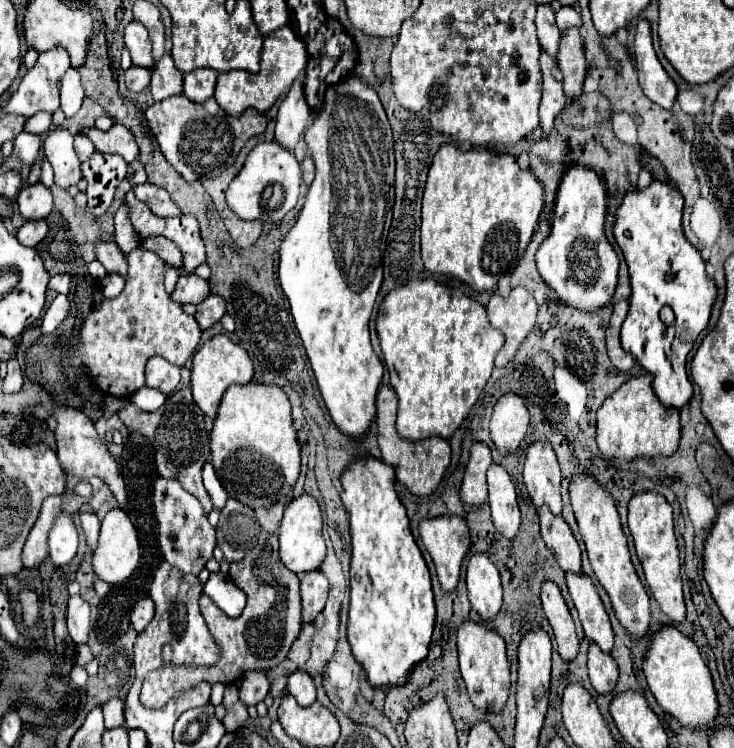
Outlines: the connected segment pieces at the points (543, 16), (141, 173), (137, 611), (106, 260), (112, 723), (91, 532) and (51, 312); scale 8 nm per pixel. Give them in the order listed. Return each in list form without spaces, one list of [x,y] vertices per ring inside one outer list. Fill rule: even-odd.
[[[541,3],[537,7],[537,19],[535,19],[535,25],[537,25],[537,35],[539,35],[539,43],[541,47],[557,57],[557,47],[559,47],[559,27],[555,23],[555,13],[551,9],[551,5],[547,3]]]
[[[133,163],[133,165],[131,165],[131,173],[127,175],[127,181],[131,183],[131,187],[135,187],[135,185],[147,181],[147,173],[145,173],[145,169],[143,169],[141,163],[137,163],[137,165]]]
[[[149,597],[145,599],[139,599],[131,611],[131,625],[133,629],[139,633],[147,627],[147,623],[153,619],[153,613],[155,613],[155,605],[151,603]]]
[[[95,239],[95,255],[97,255],[97,261],[101,261],[105,265],[107,271],[119,271],[121,275],[127,273],[125,253],[117,247],[115,241]]]
[[[111,699],[103,705],[103,715],[105,715],[105,727],[125,727],[124,701],[121,699]]]
[[[81,513],[81,523],[83,523],[83,531],[87,537],[87,545],[89,549],[95,547],[95,539],[99,537],[99,519],[95,513]]]
[[[58,294],[45,313],[43,333],[51,333],[57,329],[69,313],[69,299],[66,295]]]

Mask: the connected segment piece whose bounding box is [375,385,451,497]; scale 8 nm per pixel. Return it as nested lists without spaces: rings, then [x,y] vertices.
[[[381,385],[377,391],[377,437],[379,437],[379,449],[381,449],[381,457],[387,465],[395,467],[395,477],[399,483],[403,483],[411,493],[415,495],[431,495],[437,485],[441,483],[449,461],[451,461],[451,449],[449,449],[449,441],[443,437],[427,437],[425,441],[407,441],[403,437],[399,437],[397,429],[395,429],[395,417],[397,417],[397,395],[395,389],[391,385]]]

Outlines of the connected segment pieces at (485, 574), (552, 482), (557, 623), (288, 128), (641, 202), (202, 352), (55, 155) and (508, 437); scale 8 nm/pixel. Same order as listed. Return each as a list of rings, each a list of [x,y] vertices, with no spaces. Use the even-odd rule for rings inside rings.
[[[485,553],[471,555],[467,565],[467,589],[471,607],[483,619],[493,619],[503,605],[503,595],[499,571]]]
[[[539,439],[527,449],[523,481],[537,507],[545,503],[555,515],[561,513],[561,471],[547,439]]]
[[[545,581],[541,585],[541,603],[543,603],[543,611],[553,627],[559,655],[565,661],[575,659],[577,649],[579,649],[579,639],[575,633],[571,613],[567,609],[567,603],[565,603],[559,587],[553,581]]]
[[[295,83],[279,107],[279,113],[275,119],[275,141],[283,149],[293,151],[293,147],[297,145],[301,133],[305,131],[305,125],[311,115],[313,115],[313,111],[309,109],[309,105],[305,101],[303,85]]]
[[[653,179],[649,183],[649,187],[629,191],[623,197],[623,201],[615,213],[615,225],[613,225],[615,241],[629,265],[629,277],[631,277],[629,313],[621,327],[621,347],[625,351],[629,351],[645,371],[653,373],[653,391],[663,401],[663,405],[671,405],[671,407],[679,407],[679,409],[683,405],[687,405],[693,395],[693,387],[687,379],[687,367],[685,367],[687,353],[691,351],[699,333],[707,327],[709,315],[711,315],[711,305],[717,297],[717,287],[705,271],[705,261],[703,261],[699,249],[695,249],[689,243],[689,239],[683,235],[681,215],[683,215],[681,193],[673,185]],[[663,305],[669,305],[673,309],[673,313],[675,313],[673,325],[665,325],[659,319],[659,309]]]
[[[215,335],[211,337],[211,341],[203,343],[203,347],[193,355],[193,367],[191,367],[193,401],[205,415],[213,419],[217,415],[217,407],[225,389],[233,383],[249,383],[251,377],[253,377],[253,361],[249,353],[241,345],[233,343],[227,335]]]
[[[63,127],[51,129],[43,141],[43,151],[55,171],[57,187],[67,189],[69,185],[75,185],[81,179],[81,169],[79,169],[81,163],[77,159],[73,135],[69,133],[69,129]]]
[[[505,393],[493,407],[491,439],[501,455],[515,453],[527,433],[529,411],[517,393]]]

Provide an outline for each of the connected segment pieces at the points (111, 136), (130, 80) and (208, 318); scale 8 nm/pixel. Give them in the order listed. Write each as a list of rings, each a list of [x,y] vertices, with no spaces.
[[[113,123],[109,131],[99,131],[97,127],[83,127],[81,133],[91,139],[95,145],[95,151],[99,153],[117,153],[121,155],[127,163],[135,161],[135,155],[139,155],[139,149],[135,147],[135,137],[127,127]]]
[[[131,65],[131,67],[125,71],[127,89],[131,89],[131,91],[135,91],[135,93],[143,91],[145,87],[149,87],[149,77],[151,77],[151,71],[149,71],[149,69]]]
[[[209,295],[205,301],[201,301],[197,305],[197,313],[195,319],[199,323],[201,329],[209,329],[213,323],[217,323],[225,313],[225,303],[223,297],[219,295]]]

